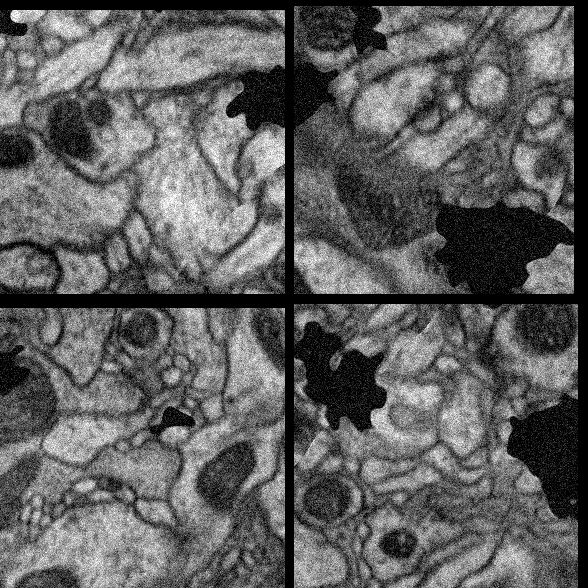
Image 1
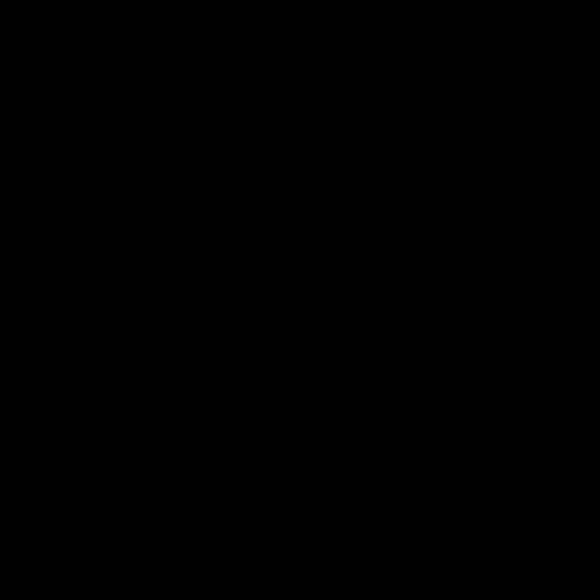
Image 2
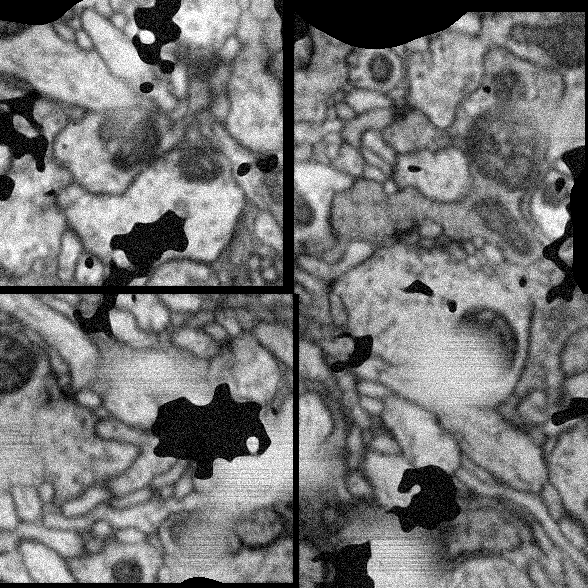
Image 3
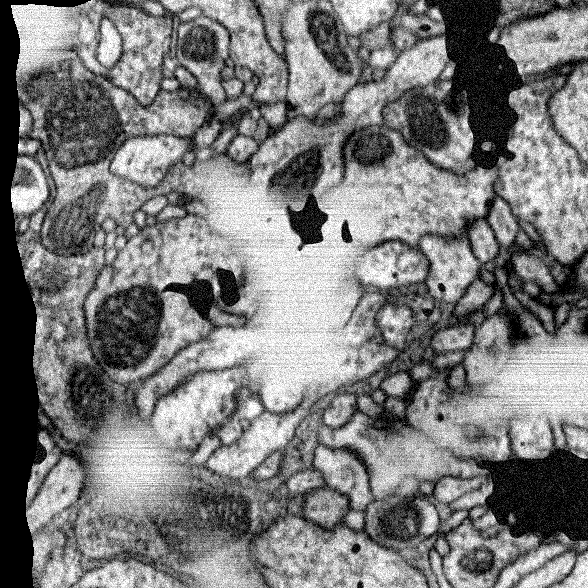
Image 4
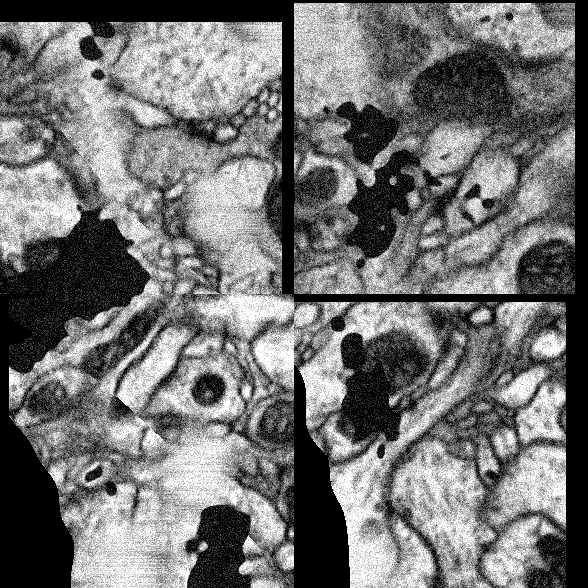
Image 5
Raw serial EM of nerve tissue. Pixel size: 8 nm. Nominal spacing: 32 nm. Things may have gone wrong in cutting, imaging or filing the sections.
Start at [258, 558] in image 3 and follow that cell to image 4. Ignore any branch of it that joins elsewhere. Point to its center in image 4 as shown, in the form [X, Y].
[341, 577]

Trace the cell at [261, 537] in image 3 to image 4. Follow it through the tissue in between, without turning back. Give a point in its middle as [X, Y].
[326, 507]

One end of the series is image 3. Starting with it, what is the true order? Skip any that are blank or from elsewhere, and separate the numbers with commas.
3, 5, 1, 4

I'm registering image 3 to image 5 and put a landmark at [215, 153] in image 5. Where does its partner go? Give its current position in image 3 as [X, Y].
[418, 209]

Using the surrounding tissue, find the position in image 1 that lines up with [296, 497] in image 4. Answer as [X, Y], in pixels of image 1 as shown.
[491, 192]

